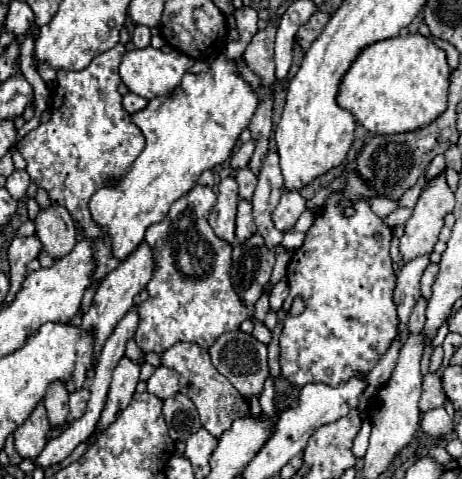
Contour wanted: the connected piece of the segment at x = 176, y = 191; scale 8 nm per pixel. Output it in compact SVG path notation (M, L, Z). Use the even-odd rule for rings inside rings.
M220 55L210 63L208 73L200 73L200 75L186 73L182 77L182 85L178 85L168 95L150 99L142 111L136 111L132 115L132 123L142 131L146 139L146 147L138 155L138 159L132 163L126 175L122 175L116 183L112 181L110 185L100 187L90 197L90 203L88 203L94 223L102 229L104 237L110 239L112 257L124 261L140 245L146 229L154 223L160 223L168 215L168 209L172 207L172 203L194 187L194 183L198 181L204 169L212 169L214 165L224 163L232 155L236 139L248 127L256 105L258 105L256 93L246 81L240 79L240 75L236 75L234 61Z

